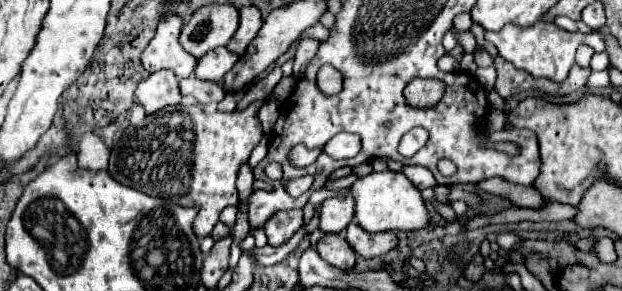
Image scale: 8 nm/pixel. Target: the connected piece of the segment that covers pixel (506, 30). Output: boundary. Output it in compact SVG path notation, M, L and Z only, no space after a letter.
M540 21L540 23L536 23L536 27L508 25L508 27L502 27L500 31L490 31L490 33L486 31L484 39L488 43L492 43L506 61L512 61L514 67L524 69L534 77L548 77L556 83L562 83L568 77L570 67L576 63L574 55L576 55L578 45L591 45L597 53L606 50L604 37L601 33L596 31L586 35L578 33L578 31L570 33L570 31L564 31L564 29L560 29L560 27L556 27L554 23L548 23L548 21Z

